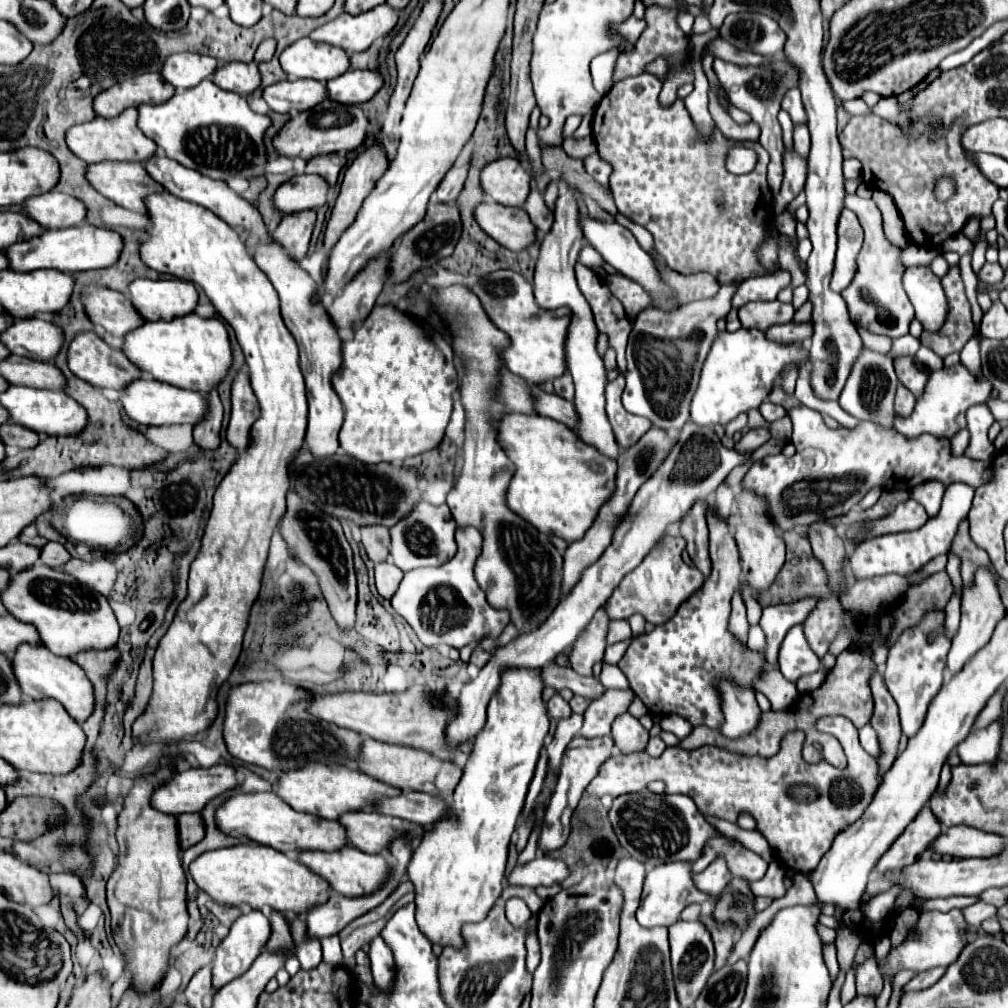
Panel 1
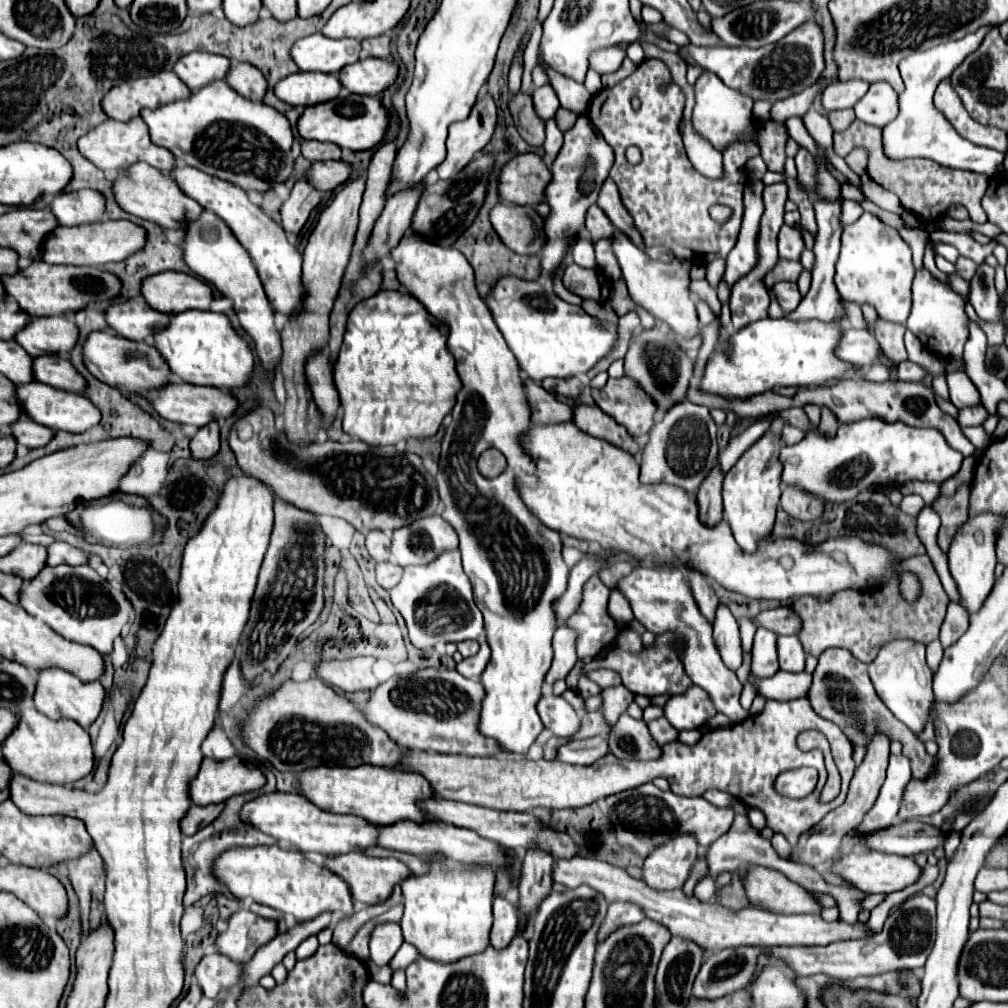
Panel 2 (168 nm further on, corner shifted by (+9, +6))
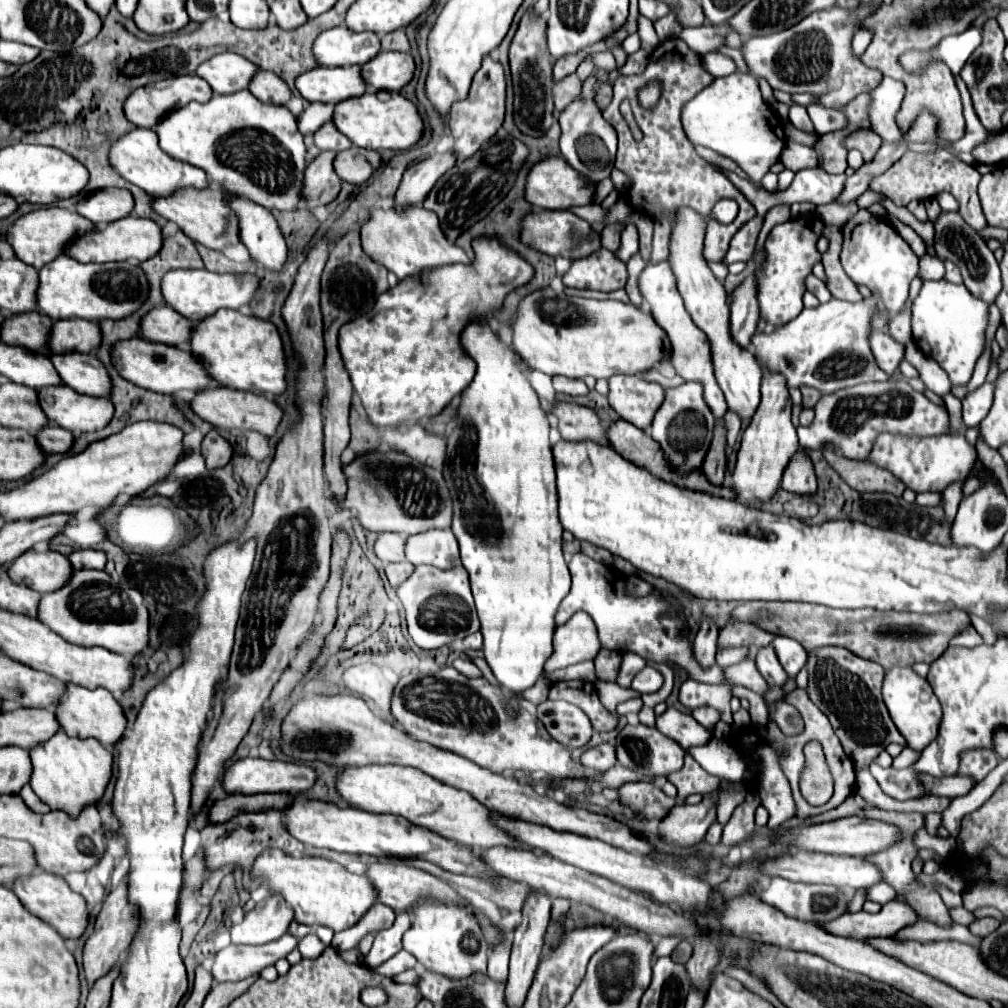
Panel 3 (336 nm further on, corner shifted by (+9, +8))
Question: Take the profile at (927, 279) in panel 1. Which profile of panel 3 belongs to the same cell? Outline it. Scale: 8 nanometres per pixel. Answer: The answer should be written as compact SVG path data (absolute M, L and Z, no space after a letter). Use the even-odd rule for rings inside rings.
M926 280L912 302L912 338L922 352L932 356L946 370L952 388L966 386L972 378L974 364L984 348L986 310L988 304L974 300L964 284L952 284L948 280Z

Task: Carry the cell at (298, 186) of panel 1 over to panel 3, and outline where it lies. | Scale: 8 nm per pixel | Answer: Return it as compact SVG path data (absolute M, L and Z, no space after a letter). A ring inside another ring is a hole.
M352 146L338 152L332 166L340 180L350 184L364 184L372 176L372 172L380 168L380 156L374 150L362 150L358 146Z

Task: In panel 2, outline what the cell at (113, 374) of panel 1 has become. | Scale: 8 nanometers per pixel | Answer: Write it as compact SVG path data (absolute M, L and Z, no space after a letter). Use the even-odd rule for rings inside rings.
M92 332L84 344L84 364L100 380L122 392L154 390L170 382L170 368L162 362L162 354L148 342L132 342L112 332Z

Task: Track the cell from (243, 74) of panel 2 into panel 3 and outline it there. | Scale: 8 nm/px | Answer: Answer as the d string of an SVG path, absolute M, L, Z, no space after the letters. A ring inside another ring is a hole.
M258 70L252 76L248 90L266 104L286 104L290 100L290 88L286 82L268 70Z

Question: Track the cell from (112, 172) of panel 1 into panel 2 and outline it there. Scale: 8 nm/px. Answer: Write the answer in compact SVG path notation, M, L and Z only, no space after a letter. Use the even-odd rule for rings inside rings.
M138 162L138 164L130 166L128 172L118 174L118 178L114 182L114 194L116 194L116 200L122 206L122 210L126 210L128 214L134 214L138 218L156 222L164 228L186 230L186 222L198 220L198 216L202 214L202 206L196 200L192 200L190 196L186 196L170 174L162 174L144 162Z

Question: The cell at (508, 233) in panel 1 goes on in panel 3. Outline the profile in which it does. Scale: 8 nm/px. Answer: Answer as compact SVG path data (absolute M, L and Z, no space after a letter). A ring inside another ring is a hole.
M538 210L528 212L520 222L520 242L532 250L544 252L548 256L564 256L570 260L588 256L592 250L600 248L600 238L592 234L590 224L568 210Z

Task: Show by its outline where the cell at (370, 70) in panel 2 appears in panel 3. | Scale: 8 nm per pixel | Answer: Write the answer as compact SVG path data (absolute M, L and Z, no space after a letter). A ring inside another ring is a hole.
M380 52L372 60L360 66L362 80L374 90L398 92L412 80L414 60L402 52Z

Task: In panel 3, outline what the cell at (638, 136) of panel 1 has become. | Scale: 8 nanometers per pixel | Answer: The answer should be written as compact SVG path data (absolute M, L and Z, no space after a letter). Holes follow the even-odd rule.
M680 38L660 42L660 46L654 48L654 52L648 58L648 66L644 74L640 76L620 76L614 82L614 96L608 108L602 112L602 116L612 124L612 128L618 132L618 154L616 154L616 168L624 172L630 178L630 206L636 212L646 212L652 220L666 218L674 226L674 216L680 208L688 206L696 210L702 216L710 214L712 204L716 204L720 198L732 198L738 202L740 212L736 220L728 226L718 224L708 218L706 224L706 236L704 236L704 252L706 258L712 262L720 262L728 250L730 238L736 234L736 230L756 216L754 206L744 198L740 190L736 190L730 182L726 182L726 176L716 172L712 164L708 164L704 158L700 158L692 146L692 142L686 138L682 130L681 112L684 104L696 96L702 88L706 88L714 78L702 68L702 56L690 50ZM650 82L658 82L662 86L662 94L658 104L652 110L646 110L638 104L638 88L648 86ZM624 98L630 98L630 106L634 112L634 120L638 128L642 130L644 138L636 142L632 138L630 126L626 124L624 116L620 114L620 102ZM648 208L664 208L664 210L648 210Z

